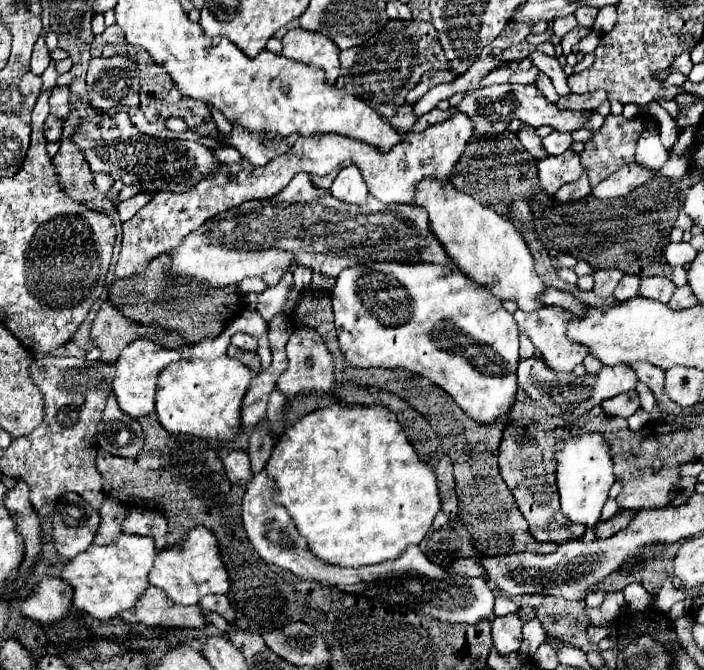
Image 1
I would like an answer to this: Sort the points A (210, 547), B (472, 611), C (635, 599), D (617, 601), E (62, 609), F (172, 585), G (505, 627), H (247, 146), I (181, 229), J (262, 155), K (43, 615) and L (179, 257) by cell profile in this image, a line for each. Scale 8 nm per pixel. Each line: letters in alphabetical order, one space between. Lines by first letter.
A F
B
C
D
E K
G
H J
I
L

